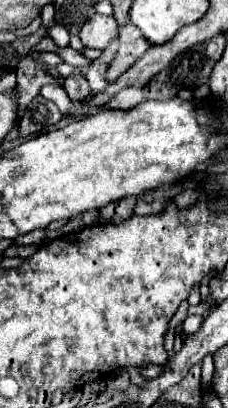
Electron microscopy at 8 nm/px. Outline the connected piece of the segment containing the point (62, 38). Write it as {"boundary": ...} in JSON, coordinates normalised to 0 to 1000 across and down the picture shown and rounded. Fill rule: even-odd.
{"boundary":[[[232,61],[232,66],[215,71],[215,86],[224,86],[224,96],[241,100],[241,110],[250,110],[259,120],[303,115],[303,81],[294,81],[294,71],[276,71],[276,61]]]}

